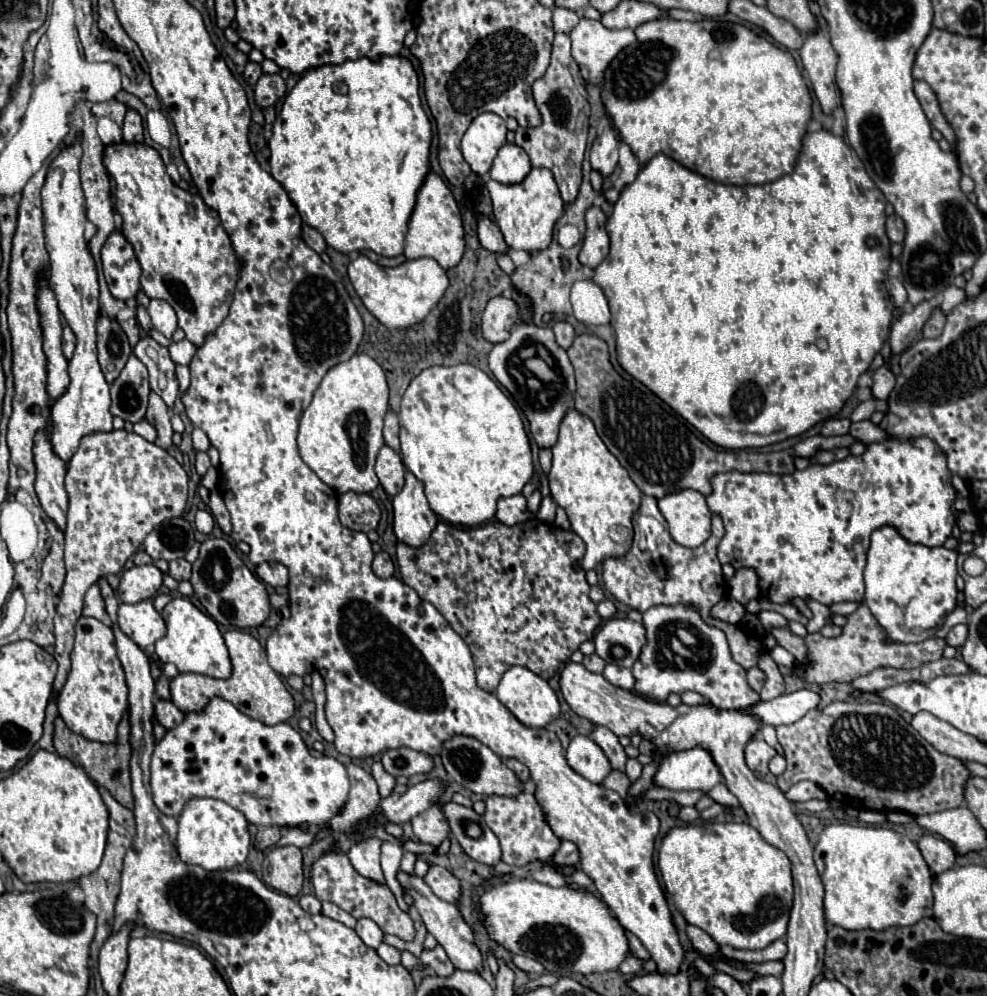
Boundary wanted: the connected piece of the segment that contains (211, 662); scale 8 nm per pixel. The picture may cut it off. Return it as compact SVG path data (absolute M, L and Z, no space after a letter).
M176 597L164 609L162 617L166 621L168 633L156 641L156 657L162 663L174 663L180 673L200 673L216 679L226 679L232 673L232 663L228 657L228 649L218 631L216 621L202 613L190 599Z

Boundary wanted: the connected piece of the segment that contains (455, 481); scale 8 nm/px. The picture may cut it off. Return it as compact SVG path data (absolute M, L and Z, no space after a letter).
M474 365L424 369L410 381L402 395L398 419L404 465L424 483L432 511L446 523L472 527L490 521L496 513L496 501L518 495L534 473L530 443L518 409L502 393L498 383Z

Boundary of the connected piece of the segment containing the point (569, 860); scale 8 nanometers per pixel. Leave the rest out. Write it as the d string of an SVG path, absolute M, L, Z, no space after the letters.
M562 841L558 853L554 855L552 861L558 865L576 865L576 863L580 863L580 851L572 841Z

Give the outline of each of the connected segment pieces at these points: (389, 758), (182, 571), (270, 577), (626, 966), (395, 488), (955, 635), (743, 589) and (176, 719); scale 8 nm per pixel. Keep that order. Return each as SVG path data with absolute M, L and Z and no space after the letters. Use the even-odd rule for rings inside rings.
M410 747L388 749L382 753L382 765L386 773L394 777L412 777L418 773L430 773L434 769L434 759L428 753L414 751Z
M186 559L170 561L170 569L168 569L168 573L170 573L174 579L178 579L178 581L190 579L190 571L192 571L192 565L190 565Z
M262 563L256 567L256 575L272 587L288 585L288 569L282 563Z
M629 956L618 968L622 974L635 974L640 971L654 972L655 963L652 960L641 960Z
M384 445L376 459L376 475L388 495L400 493L400 489L404 485L404 473L406 473L406 469L402 465L400 455L394 449L390 449L388 445Z
M954 625L950 629L950 633L946 635L946 641L952 647L962 647L964 641L966 641L966 637L968 637L968 625Z
M742 567L736 571L736 575L728 581L730 585L730 595L746 605L752 597L758 597L760 595L760 589L758 589L758 575L752 567Z
M158 699L156 705L154 705L154 711L156 711L156 721L164 729L172 729L174 725L180 725L184 721L184 713L172 701Z

